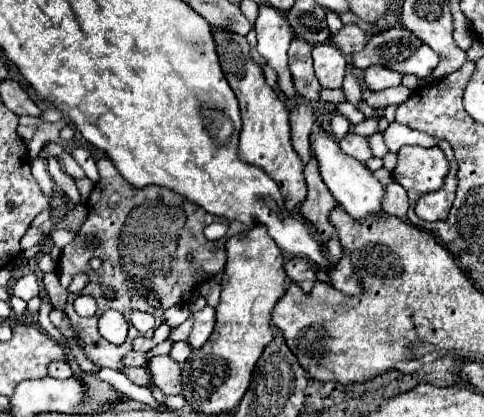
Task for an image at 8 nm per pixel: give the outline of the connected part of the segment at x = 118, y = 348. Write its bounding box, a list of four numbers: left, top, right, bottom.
[58,157,242,369]

